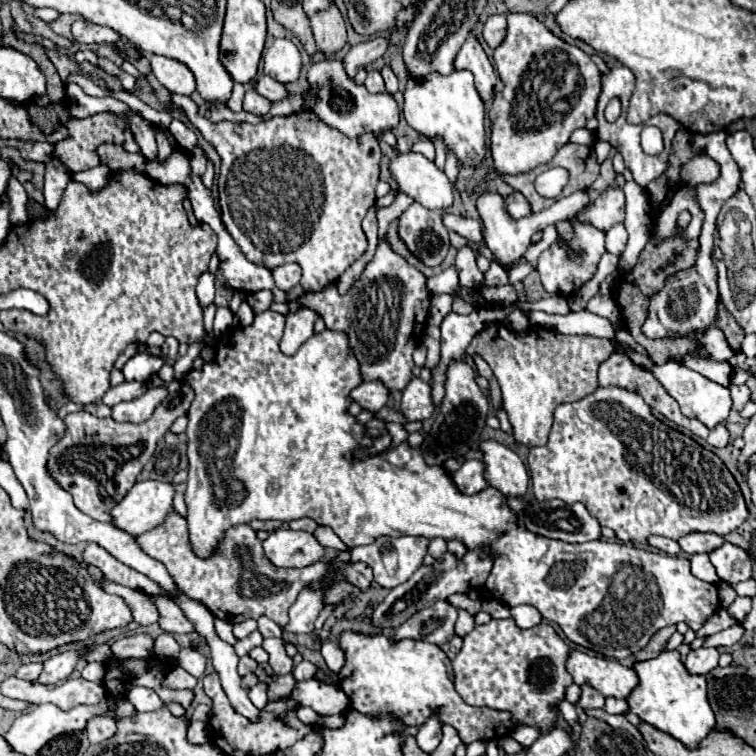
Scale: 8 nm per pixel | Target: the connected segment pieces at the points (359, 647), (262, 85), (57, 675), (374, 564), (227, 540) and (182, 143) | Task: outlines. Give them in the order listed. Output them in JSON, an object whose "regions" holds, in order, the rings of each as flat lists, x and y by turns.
{"regions":[[[344,631,338,645,346,651,346,665,338,673,340,687,360,713,396,717,402,725,422,725,428,717,436,715,438,721,458,731,464,745,474,741,498,741,510,733,510,713,478,709,462,701,454,689,452,661,438,645,410,639,394,643,384,633,370,637,354,631]],[[262,75,262,77,254,83,254,89,256,89,260,95,264,95,266,99,270,99,272,103,274,103,274,101,288,99,288,97,292,95,292,93,286,89,286,85,274,81,274,79,268,77,268,75]],[[66,651,66,653,54,655,52,659,44,661,44,669,42,669,40,677,38,677,34,683,54,685,54,683,66,679,66,677,72,673,74,665,78,663,78,657,80,657,78,651]],[[406,535,406,537,400,537,400,539,380,537,372,545,350,549,352,561,362,561,362,563,370,565,372,571,374,571,376,583,386,587,386,589,392,589,392,587,402,585,404,581,408,581,412,577,412,573,416,573,416,569,420,569,420,565,424,563,426,553,428,553,428,539,412,537,412,535]],[[174,511,162,525,142,533,138,537,138,543,150,557,162,561,168,567,182,593,204,603,218,619,230,623,266,615,280,627,284,627,288,623,288,609,294,605,298,593,304,589,322,589,322,581,328,573,328,563,324,561,318,561,316,565,308,565,304,569,274,567,266,559,262,541,256,537,256,531,250,525,236,525,228,529,216,553,210,559,198,559,188,543,186,519,182,519]],[[174,119,172,125,168,127,168,131,174,135,176,145,182,147,184,151,190,151,190,149,196,145,196,133,194,133,190,127,186,127,182,121]]]}

